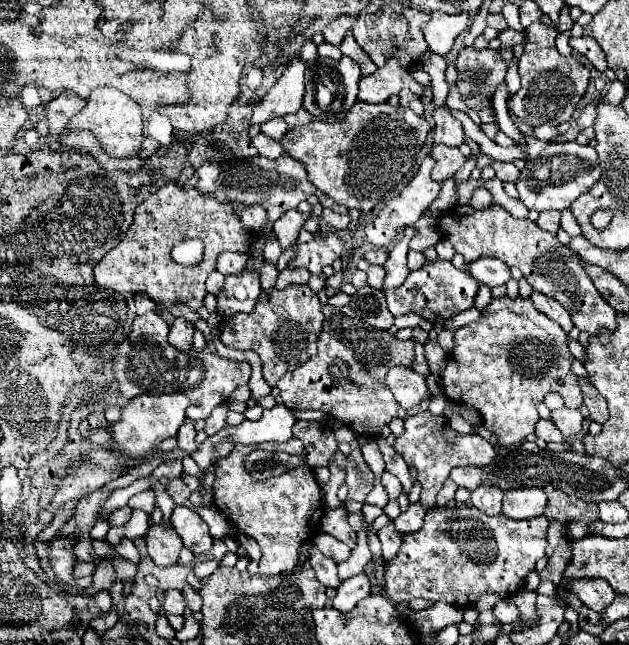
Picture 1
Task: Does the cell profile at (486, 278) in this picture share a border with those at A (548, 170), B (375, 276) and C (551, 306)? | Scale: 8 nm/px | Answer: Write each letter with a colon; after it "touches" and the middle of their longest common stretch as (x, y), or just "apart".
A: apart
B: apart
C: apart

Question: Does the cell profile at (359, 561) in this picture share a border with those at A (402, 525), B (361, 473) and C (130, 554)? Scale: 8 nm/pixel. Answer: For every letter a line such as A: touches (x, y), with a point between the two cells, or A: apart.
A: apart
B: apart
C: apart

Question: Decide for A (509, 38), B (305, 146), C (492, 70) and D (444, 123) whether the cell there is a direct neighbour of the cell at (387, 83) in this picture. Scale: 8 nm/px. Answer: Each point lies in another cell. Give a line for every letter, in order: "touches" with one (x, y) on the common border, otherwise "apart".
A: apart
B: touches (371, 103)
C: apart
D: apart

